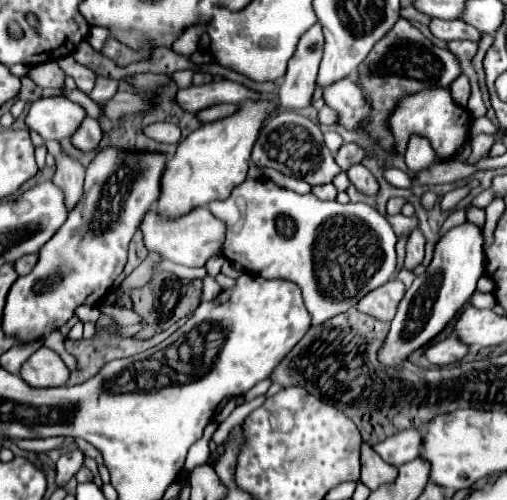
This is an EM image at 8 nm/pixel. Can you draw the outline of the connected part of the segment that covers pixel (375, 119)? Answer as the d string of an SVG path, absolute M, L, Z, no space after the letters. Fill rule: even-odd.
M399 19L379 43L369 51L367 59L359 63L355 75L357 85L363 91L367 103L371 103L371 135L375 131L375 137L381 141L385 135L393 139L389 129L385 127L387 117L395 109L397 101L403 95L427 89L427 87L449 87L455 77L459 77L461 67L457 59L437 45L433 45L415 25L411 25L405 19Z

